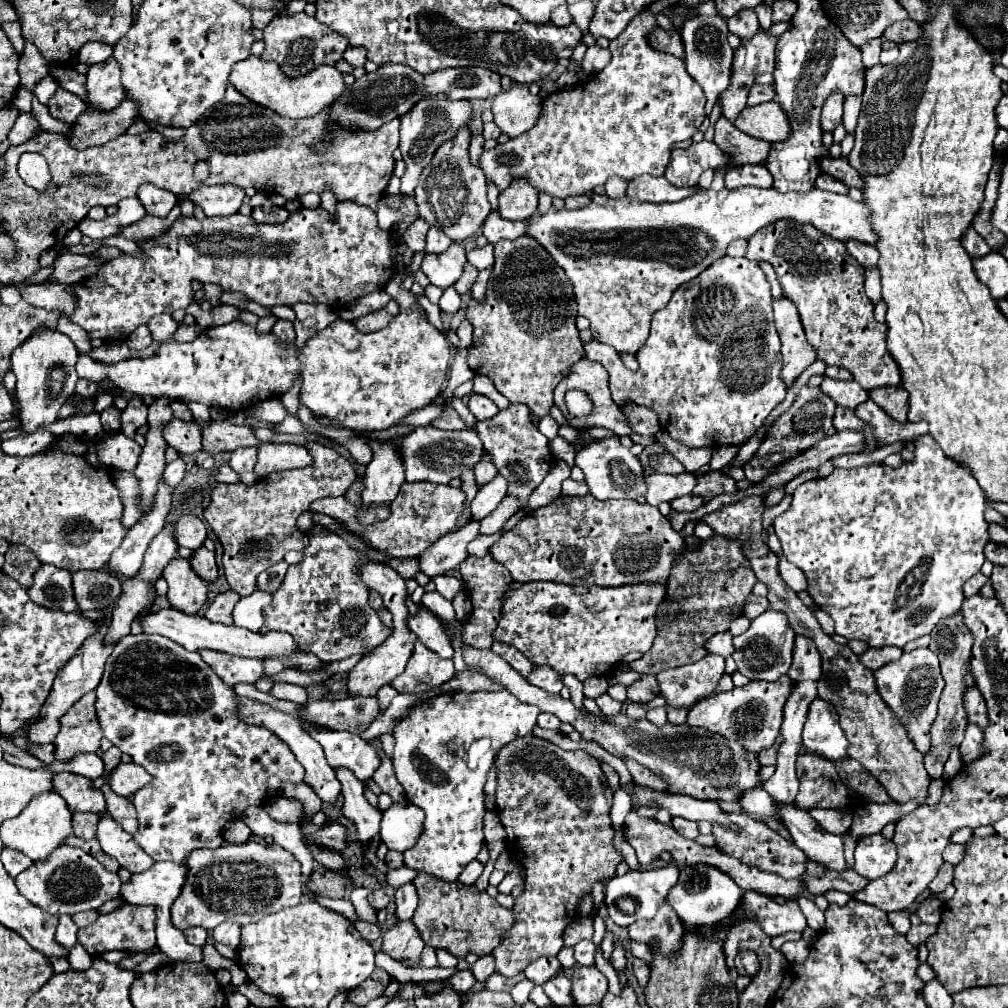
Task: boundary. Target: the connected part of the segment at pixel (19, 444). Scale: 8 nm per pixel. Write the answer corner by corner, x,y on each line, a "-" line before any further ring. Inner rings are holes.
37,431
31,435
7,439
1,443
1,447
9,455
35,455
37,451
45,449
53,439
55,439
55,435
51,431

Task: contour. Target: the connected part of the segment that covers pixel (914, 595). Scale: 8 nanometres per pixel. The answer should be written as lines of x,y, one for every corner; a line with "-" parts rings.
923,435
923,437
915,439
915,447
917,447
915,459
911,463
905,461
897,469
885,467
885,465
871,465
871,467
857,467
857,469
835,469
825,479
807,481
807,483
799,485
793,491
793,503
791,503
789,511
785,511
783,515
779,515
773,521
775,533
781,541
783,557
789,563
797,565
805,573
807,583
809,583
807,593
813,597
813,601
817,603
819,609
827,611
833,617
835,633
843,635
845,639
863,639
869,643
869,647
885,647
885,645
903,647
907,641
931,633
931,629
937,625
937,621
941,617
953,615
961,609
961,603
965,599
963,583
967,579
971,579
975,573
979,573
981,565
985,561
983,547
989,541
989,535
987,535
987,521
983,519
983,511
987,507
987,501
985,501
983,491
979,491
979,483
975,481
971,471
967,471
967,467
959,467
959,463
955,463
955,459
947,459
947,455
943,455
943,449
935,443
935,439
931,435

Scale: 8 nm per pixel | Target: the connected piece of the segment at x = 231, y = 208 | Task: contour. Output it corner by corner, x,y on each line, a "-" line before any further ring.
233,183
225,185
203,185
189,195
189,199
203,207
207,217
215,215
233,215
239,211
245,199
245,189
235,187

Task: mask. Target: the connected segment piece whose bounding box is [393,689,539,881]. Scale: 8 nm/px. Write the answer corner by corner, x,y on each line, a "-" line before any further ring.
501,689
495,693
487,691
451,691
437,697
427,699
427,703
421,703
409,711
405,719
401,719
395,729
395,751
393,751
393,767
397,773
397,779
405,787
405,797
419,805
425,811
425,827
419,837
419,843
413,849
407,849
403,853
405,865
417,871
431,873
443,881
455,881
465,865
473,861
485,843
483,837
483,785
487,779
487,771
495,761
495,755
499,749
519,737
531,735
531,729
537,721
539,709
521,703
515,699
509,691

